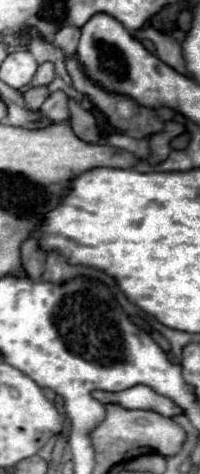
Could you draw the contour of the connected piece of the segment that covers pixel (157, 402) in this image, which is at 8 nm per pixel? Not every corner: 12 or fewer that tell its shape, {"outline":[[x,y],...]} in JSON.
{"outline":[[146,385],[94,391],[100,403],[148,409],[164,417],[182,413],[170,399]]}

